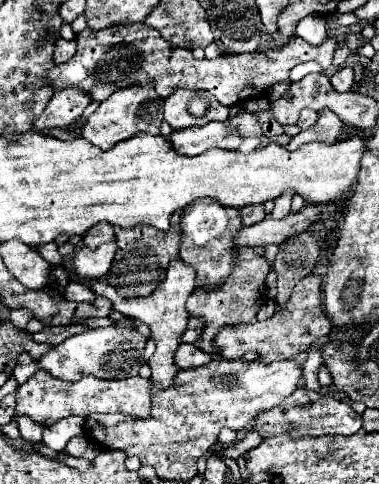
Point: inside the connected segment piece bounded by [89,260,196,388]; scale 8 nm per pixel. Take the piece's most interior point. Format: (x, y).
(164, 312)

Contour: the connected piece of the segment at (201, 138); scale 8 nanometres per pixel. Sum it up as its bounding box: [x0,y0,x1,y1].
[168,122,244,156]

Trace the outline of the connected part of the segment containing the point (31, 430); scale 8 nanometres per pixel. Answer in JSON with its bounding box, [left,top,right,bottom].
[14,416,42,442]

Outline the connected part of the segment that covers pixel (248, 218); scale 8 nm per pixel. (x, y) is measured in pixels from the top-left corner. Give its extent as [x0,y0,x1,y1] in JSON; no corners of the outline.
[240,204,266,226]

